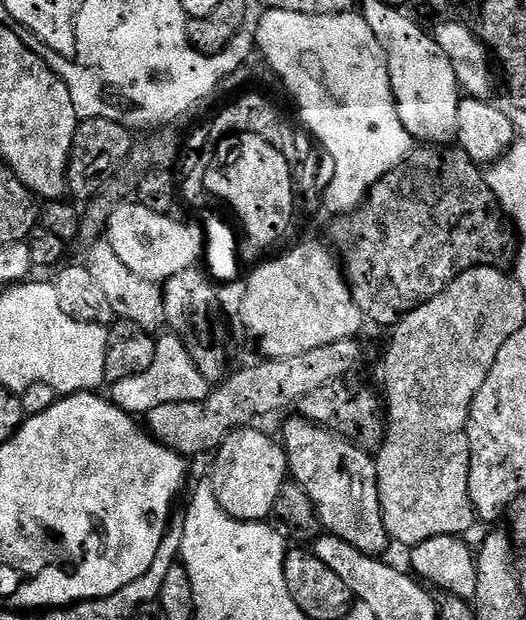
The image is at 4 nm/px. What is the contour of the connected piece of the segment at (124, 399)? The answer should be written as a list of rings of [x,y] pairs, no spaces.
[[[178,335],[170,336],[160,336],[156,340],[153,364],[146,371],[141,371],[141,375],[110,382],[109,400],[117,408],[132,415],[146,415],[153,407],[161,407],[161,403],[205,400],[209,392],[209,382],[195,366],[195,360],[187,349],[187,342]]]

